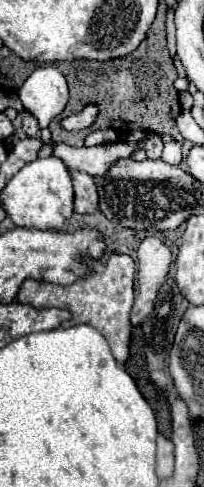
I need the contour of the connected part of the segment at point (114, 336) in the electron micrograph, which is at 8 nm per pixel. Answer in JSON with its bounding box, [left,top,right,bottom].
[17,254,135,362]

